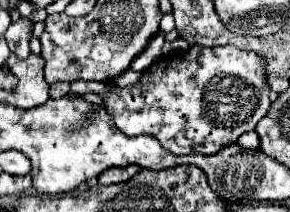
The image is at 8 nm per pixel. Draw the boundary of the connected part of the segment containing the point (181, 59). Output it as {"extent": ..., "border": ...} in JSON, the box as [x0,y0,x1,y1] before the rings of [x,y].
{"extent":[70,45,270,155],"border":[[[232,45],[190,47],[188,51],[178,51],[168,57],[162,57],[142,73],[142,79],[134,87],[114,87],[106,93],[106,83],[74,81],[70,83],[70,89],[78,95],[100,93],[104,97],[104,107],[110,115],[114,115],[114,123],[122,133],[132,137],[152,135],[162,143],[164,149],[168,149],[174,155],[214,155],[230,143],[236,143],[236,139],[242,133],[252,131],[270,109],[270,85],[266,83],[264,59],[254,51],[242,51]]]}

